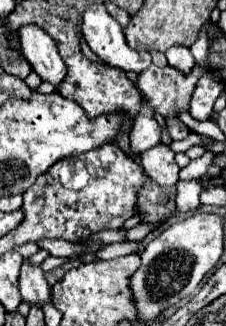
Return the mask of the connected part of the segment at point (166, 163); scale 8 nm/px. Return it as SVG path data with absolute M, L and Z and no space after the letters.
M158 143L152 151L144 151L140 155L140 163L148 177L152 177L158 185L176 185L178 183L178 165L174 161L174 151L168 145Z

